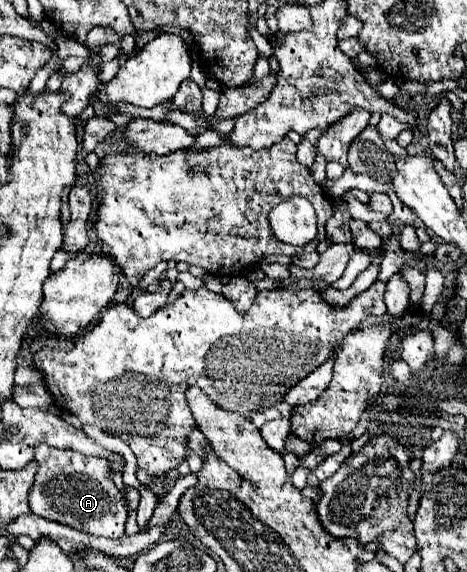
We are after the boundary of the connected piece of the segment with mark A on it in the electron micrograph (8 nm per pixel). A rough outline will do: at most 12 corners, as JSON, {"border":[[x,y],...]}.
{"border":[[49,445],[31,513],[123,537],[127,509],[109,463]]}

